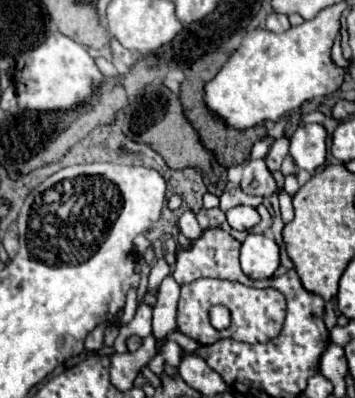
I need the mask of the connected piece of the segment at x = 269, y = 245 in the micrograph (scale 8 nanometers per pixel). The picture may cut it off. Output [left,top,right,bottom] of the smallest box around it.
[240,232,280,280]

